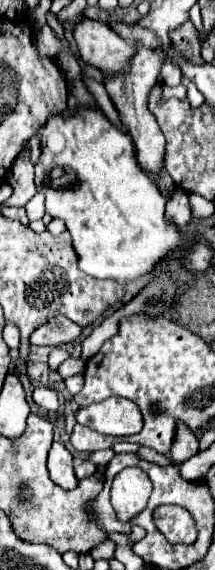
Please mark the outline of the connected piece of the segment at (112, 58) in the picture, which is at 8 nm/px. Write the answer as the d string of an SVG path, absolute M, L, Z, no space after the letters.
M83 17L73 31L79 57L103 73L127 71L135 47L123 41L109 25Z

